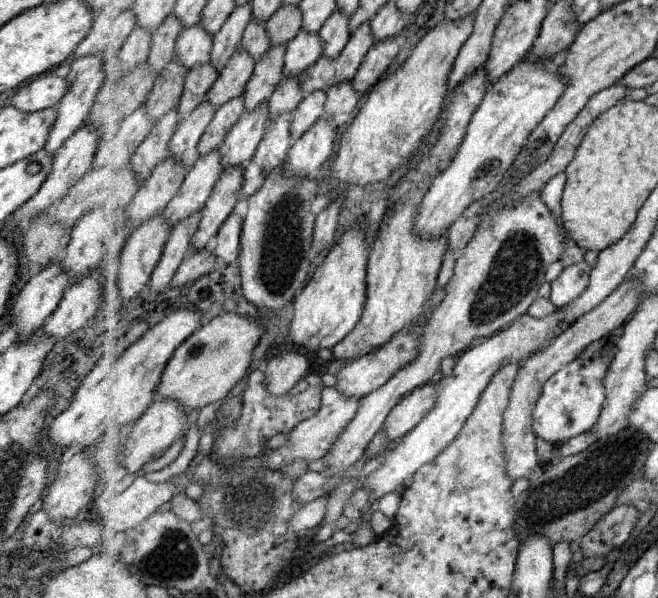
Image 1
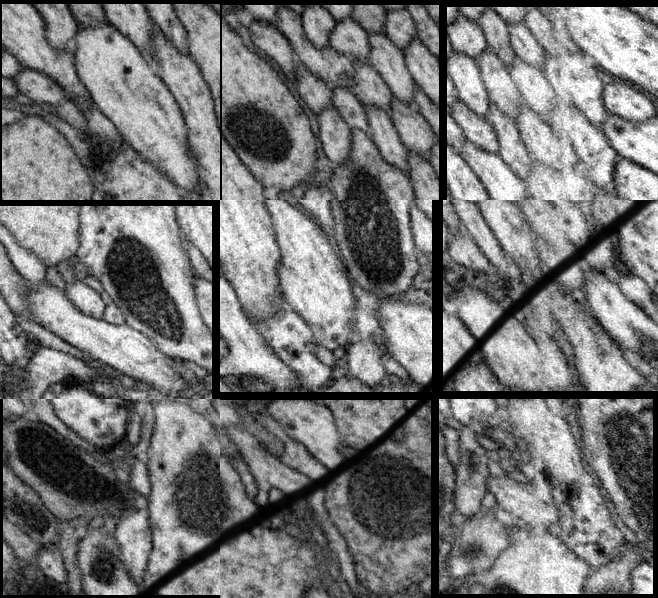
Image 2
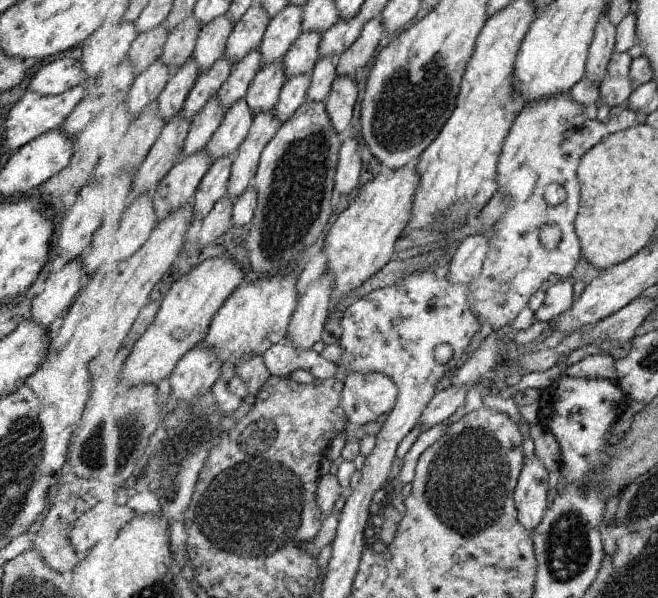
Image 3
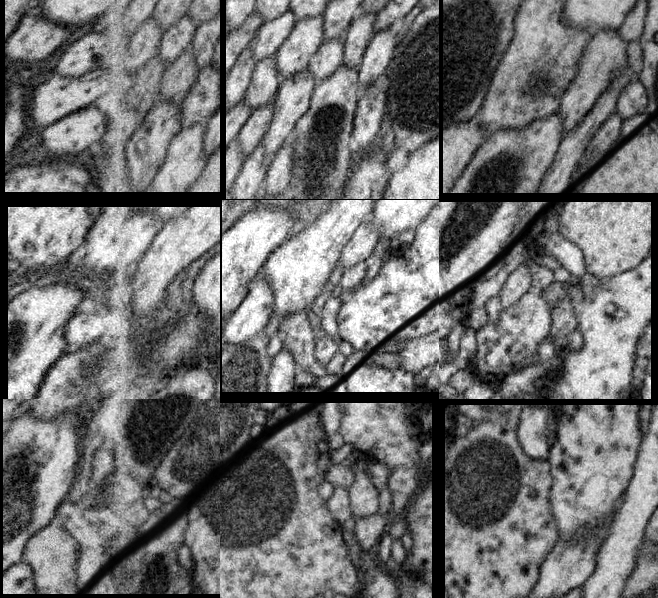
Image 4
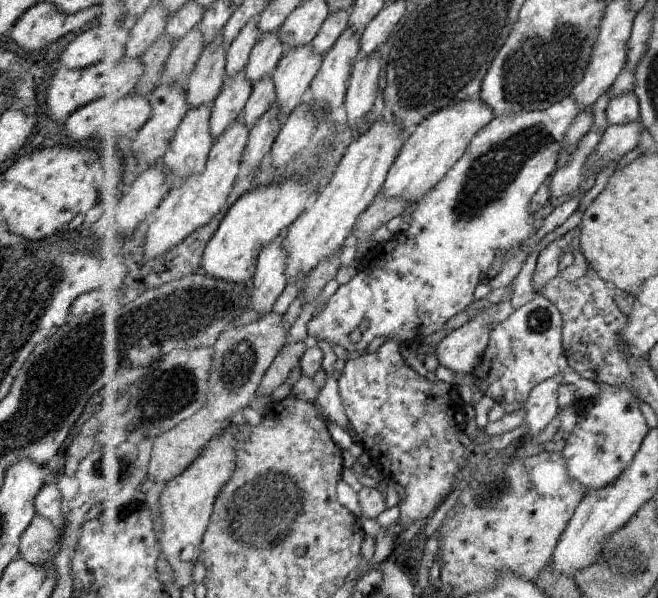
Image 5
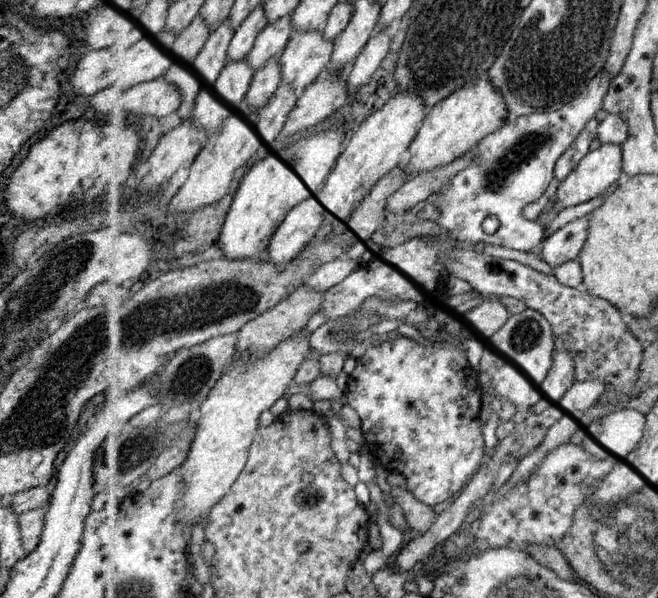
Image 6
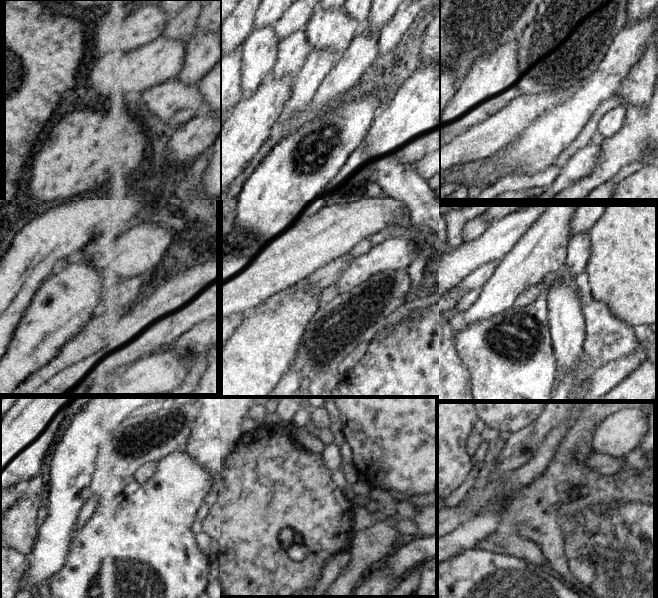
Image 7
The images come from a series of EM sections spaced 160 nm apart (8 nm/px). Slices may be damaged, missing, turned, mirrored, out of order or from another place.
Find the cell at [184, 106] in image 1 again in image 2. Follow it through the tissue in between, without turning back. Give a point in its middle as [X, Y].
[463, 72]

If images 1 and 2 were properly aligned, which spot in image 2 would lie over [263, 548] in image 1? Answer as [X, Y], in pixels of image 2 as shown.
[380, 541]

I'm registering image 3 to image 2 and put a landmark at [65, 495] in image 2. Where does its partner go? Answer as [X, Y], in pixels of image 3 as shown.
[598, 493]

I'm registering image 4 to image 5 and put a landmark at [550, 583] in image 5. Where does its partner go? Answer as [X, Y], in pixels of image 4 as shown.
[551, 583]

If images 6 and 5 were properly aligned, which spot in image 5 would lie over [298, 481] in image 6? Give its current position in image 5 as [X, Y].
[294, 485]

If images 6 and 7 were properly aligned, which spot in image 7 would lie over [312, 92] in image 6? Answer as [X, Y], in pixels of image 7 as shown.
[326, 91]

